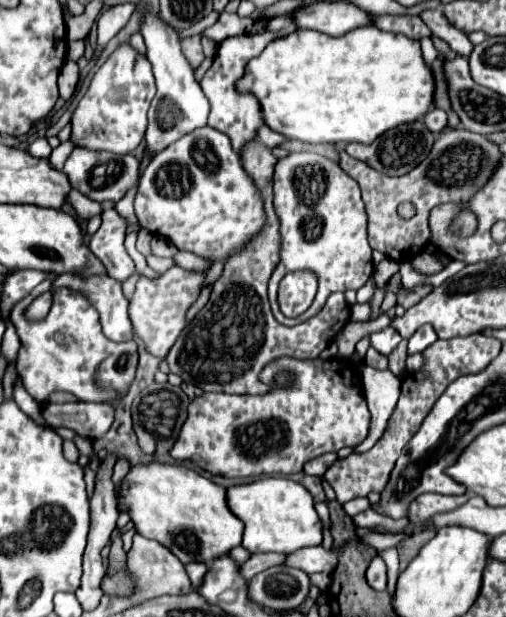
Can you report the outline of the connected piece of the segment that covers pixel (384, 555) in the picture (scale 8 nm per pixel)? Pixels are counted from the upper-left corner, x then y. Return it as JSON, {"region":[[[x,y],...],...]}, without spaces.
{"region":[[[383,549],[379,551],[379,557],[385,561],[387,565],[387,575],[389,575],[389,583],[387,583],[387,591],[393,595],[395,591],[395,583],[397,583],[397,575],[399,575],[399,557],[397,557],[397,549]]]}

